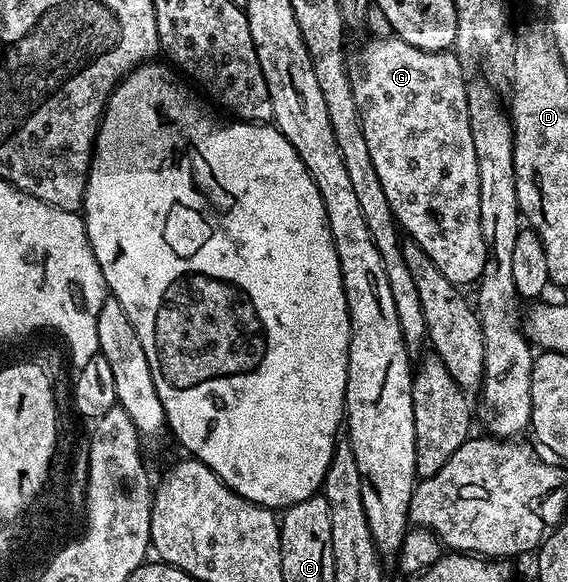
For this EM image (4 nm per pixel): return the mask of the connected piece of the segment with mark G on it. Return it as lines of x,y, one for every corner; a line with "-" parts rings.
385,34
379,40
370,40
358,53
353,53
352,63
349,65
350,85
356,98
356,106
360,110
360,122
364,126
364,142
368,142
368,154
372,154
372,163
376,165
376,174
380,178
380,186
384,186
384,195
388,198
388,206
392,206
394,219
398,221
401,231
409,239
416,241
436,262
440,274
448,278
448,282
459,286
467,286
481,281
482,271
486,265
486,243
484,234
480,230
480,166
476,162
476,146
472,146
472,126
468,118
468,79
463,61
459,60
453,51
425,52
408,42
398,39
393,34

